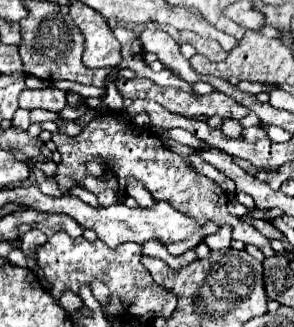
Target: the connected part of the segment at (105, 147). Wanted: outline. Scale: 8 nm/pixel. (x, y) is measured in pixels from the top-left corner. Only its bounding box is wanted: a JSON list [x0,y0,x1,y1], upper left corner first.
[53,112,275,256]

